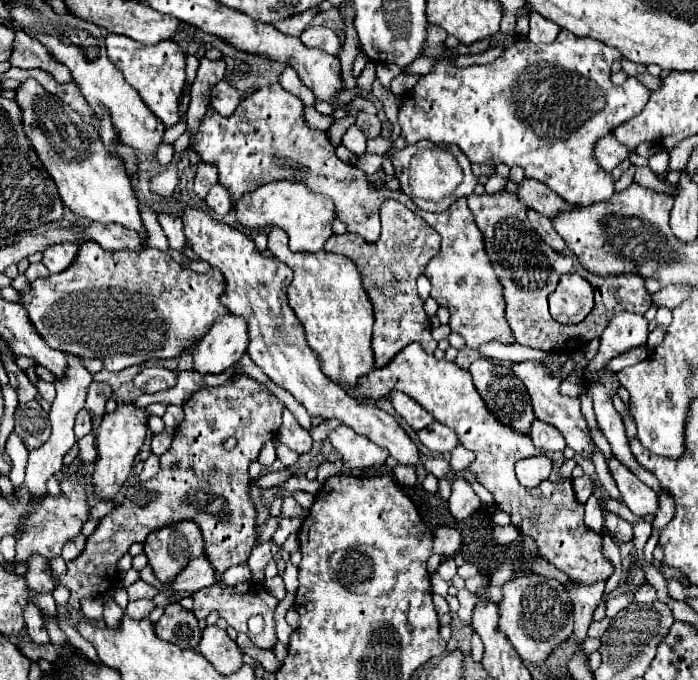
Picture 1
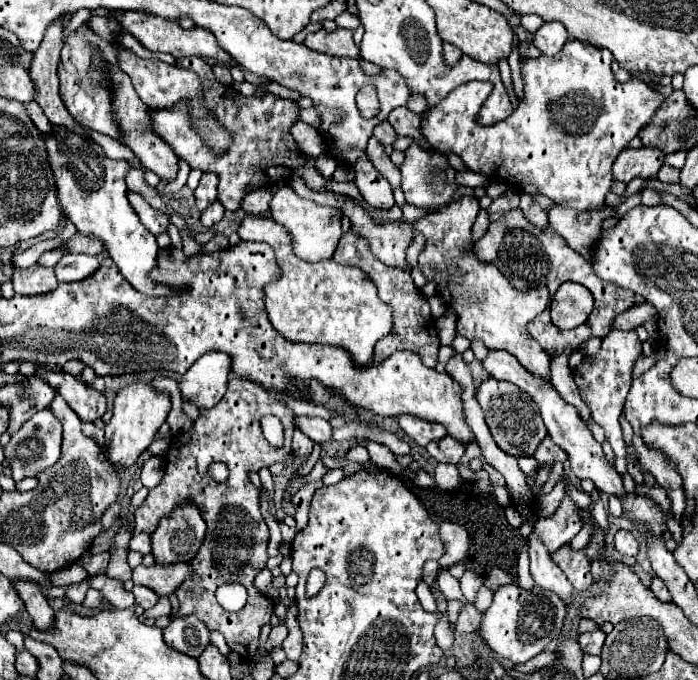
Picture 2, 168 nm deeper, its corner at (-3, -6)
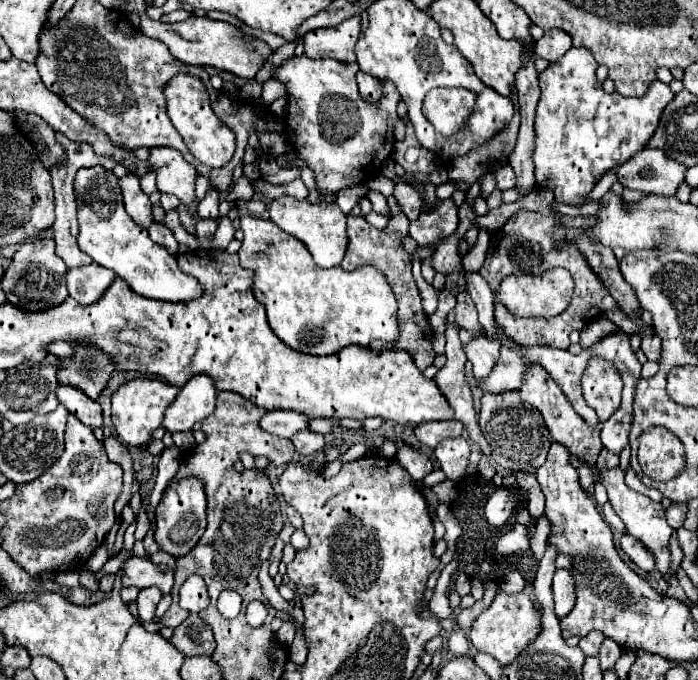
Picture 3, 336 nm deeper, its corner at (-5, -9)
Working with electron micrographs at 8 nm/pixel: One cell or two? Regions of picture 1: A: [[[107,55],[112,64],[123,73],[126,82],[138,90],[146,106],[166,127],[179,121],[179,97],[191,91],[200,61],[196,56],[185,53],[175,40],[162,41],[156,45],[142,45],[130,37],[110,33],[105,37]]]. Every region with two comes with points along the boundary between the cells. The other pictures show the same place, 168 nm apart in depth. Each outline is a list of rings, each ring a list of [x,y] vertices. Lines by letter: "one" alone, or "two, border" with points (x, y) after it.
A: two, border (185, 53), (186, 76), (184, 87), (181, 91), (182, 94)

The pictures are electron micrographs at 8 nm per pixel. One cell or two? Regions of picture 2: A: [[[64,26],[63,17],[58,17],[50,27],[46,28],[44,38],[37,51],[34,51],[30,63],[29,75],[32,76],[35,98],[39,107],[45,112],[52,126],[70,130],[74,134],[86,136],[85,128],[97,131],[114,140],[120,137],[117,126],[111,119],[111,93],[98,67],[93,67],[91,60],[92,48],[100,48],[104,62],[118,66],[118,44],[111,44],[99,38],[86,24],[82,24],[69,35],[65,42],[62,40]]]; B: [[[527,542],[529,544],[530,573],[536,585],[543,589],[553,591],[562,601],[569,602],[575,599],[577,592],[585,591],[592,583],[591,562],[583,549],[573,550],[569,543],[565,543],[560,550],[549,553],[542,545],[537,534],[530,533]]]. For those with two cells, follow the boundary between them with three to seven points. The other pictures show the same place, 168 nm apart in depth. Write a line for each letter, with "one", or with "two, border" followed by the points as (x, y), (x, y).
A: two, border (64, 42), (60, 49), (57, 64), (59, 94), (64, 107), (79, 125)
B: two, border (550, 553), (551, 560), (577, 591)

